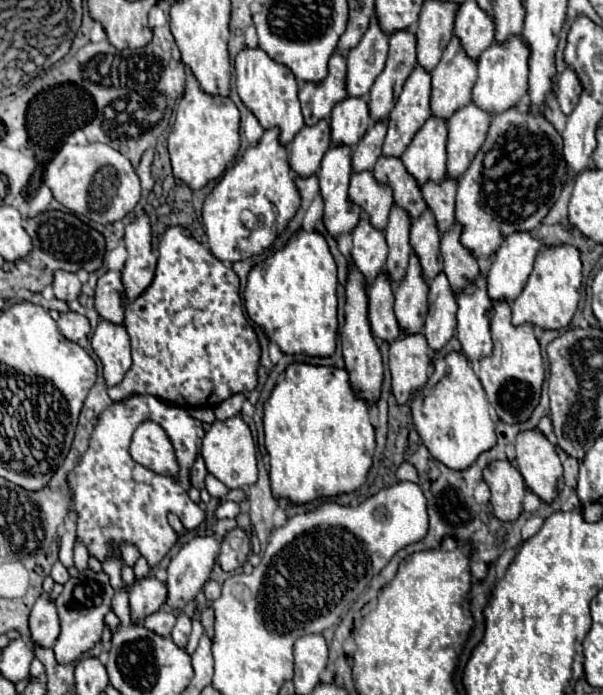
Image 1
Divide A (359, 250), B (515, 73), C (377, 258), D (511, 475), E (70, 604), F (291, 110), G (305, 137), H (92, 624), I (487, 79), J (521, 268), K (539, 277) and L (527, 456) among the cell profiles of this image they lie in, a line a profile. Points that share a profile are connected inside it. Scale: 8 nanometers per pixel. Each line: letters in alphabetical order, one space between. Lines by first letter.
A C
B I
D
E H
F
G
J
K
L

